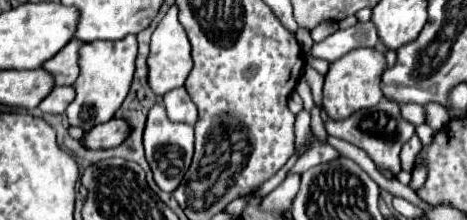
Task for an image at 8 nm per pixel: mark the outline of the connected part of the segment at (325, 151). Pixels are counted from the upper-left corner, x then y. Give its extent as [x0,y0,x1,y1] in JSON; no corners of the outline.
[288,137,338,173]

